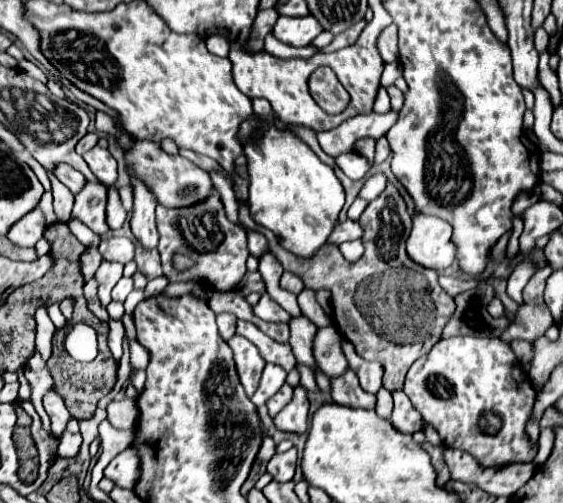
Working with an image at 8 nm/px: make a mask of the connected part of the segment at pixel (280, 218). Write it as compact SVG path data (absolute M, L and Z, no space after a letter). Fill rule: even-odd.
M254 98L252 104L254 104L254 114L258 114L260 118L266 118L270 128L266 130L266 136L258 144L250 142L244 148L244 154L248 158L248 174L250 174L250 216L254 222L258 222L264 228L268 228L270 232L274 232L284 250L288 250L290 254L294 254L298 258L310 258L328 240L328 236L338 220L338 214L344 206L344 188L342 188L340 180L336 178L334 170L330 166L326 166L310 150L308 144L304 144L292 132L280 132L274 126L270 102L266 102L264 98Z

